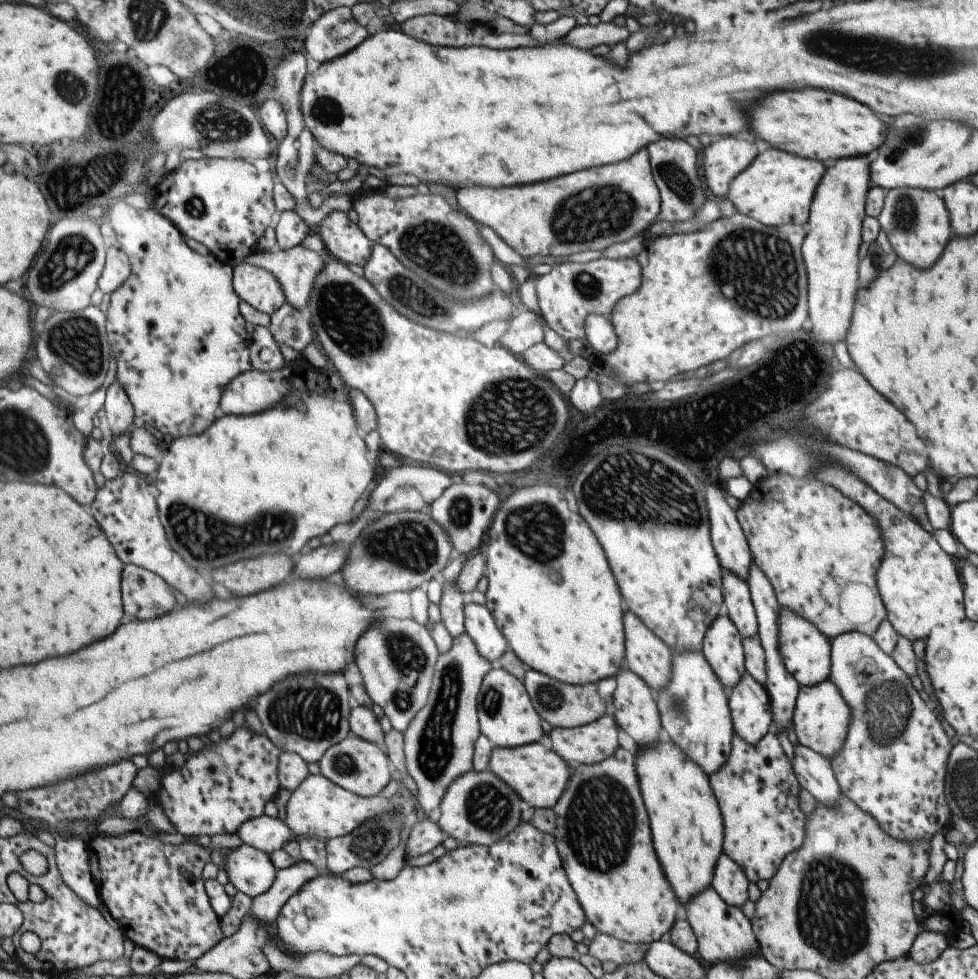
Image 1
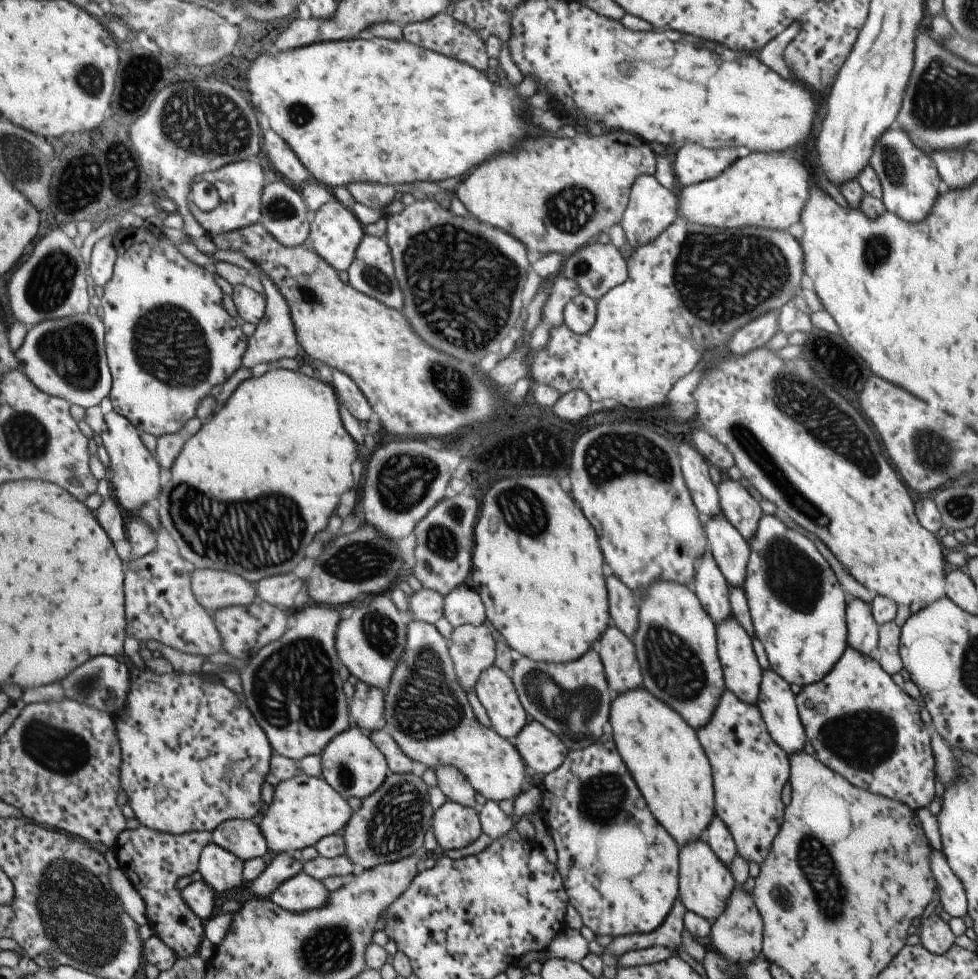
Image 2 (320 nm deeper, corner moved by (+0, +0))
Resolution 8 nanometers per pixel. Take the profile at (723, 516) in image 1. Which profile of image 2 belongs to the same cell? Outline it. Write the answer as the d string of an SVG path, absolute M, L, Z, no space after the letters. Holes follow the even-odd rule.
M689 443L677 446L681 459L683 478L690 489L691 502L697 509L700 520L718 515L720 512L716 485L711 482L707 462Z

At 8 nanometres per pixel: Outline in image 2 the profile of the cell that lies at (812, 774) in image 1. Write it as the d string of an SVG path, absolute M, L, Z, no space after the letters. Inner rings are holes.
M770 668L763 669L761 672L759 692L754 704L760 712L771 740L774 740L775 744L786 752L787 756L791 753L803 751L803 742L806 736L798 716L794 695L791 693L789 685Z

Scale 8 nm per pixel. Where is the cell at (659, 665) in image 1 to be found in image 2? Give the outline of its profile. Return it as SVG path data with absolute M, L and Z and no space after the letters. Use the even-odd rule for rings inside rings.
M615 573L606 578L610 592L610 613L613 624L617 625L629 638L633 637L638 626L637 602L633 600L630 587Z

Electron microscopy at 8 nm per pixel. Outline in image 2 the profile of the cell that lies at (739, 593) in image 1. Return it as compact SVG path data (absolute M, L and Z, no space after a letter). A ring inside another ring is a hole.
M719 513L702 523L702 531L720 573L729 587L741 587L743 584L749 547L734 526Z

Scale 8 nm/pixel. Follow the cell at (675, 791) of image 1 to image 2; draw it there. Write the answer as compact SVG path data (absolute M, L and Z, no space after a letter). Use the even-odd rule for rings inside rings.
M643 686L631 689L627 694L619 693L617 700L614 699L613 702L615 704L612 705L609 722L612 728L615 728L615 742L627 766L631 766L631 774L635 774L639 790L643 790L643 798L653 818L657 822L663 822L663 828L676 843L679 843L680 848L686 842L702 838L703 828L714 816L714 800L711 790L711 770L703 754L703 748L695 738L695 732L683 722L683 718L673 708L651 696Z

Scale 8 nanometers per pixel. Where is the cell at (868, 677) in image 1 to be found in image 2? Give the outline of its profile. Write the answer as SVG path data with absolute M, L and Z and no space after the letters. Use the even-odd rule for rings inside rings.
M859 598L846 602L846 644L873 659L870 654L877 646L878 624L872 617L870 604Z

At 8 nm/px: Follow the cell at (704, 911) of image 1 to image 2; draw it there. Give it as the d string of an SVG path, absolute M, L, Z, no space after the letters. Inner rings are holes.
M702 838L686 842L680 848L679 857L679 900L687 911L694 912L708 921L715 920L725 908L727 899L734 889L729 869L718 860L715 853Z

